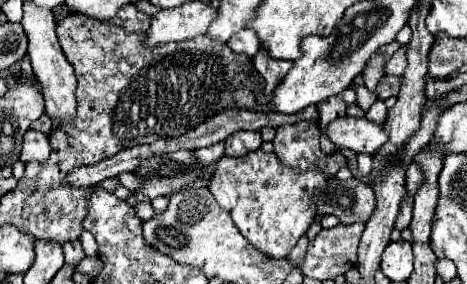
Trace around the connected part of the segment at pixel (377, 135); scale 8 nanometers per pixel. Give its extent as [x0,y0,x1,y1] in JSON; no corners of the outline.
[327,116,387,154]

